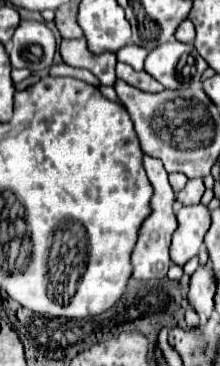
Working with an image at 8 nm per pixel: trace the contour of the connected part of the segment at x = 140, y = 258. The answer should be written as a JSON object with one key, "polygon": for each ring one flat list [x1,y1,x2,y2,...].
{"polygon":[[144,155,142,157,142,165,146,169,146,175,154,187,154,195,150,201,150,209,152,213,144,219,144,223,140,225,138,231,138,241,132,249,132,277,134,279,160,279,166,277,166,271,170,267,170,257,168,257,168,247,170,247,170,237,176,229,176,215,172,211,172,203,174,203,174,191,168,183,168,173,162,167,162,161,158,161,156,157]]}

